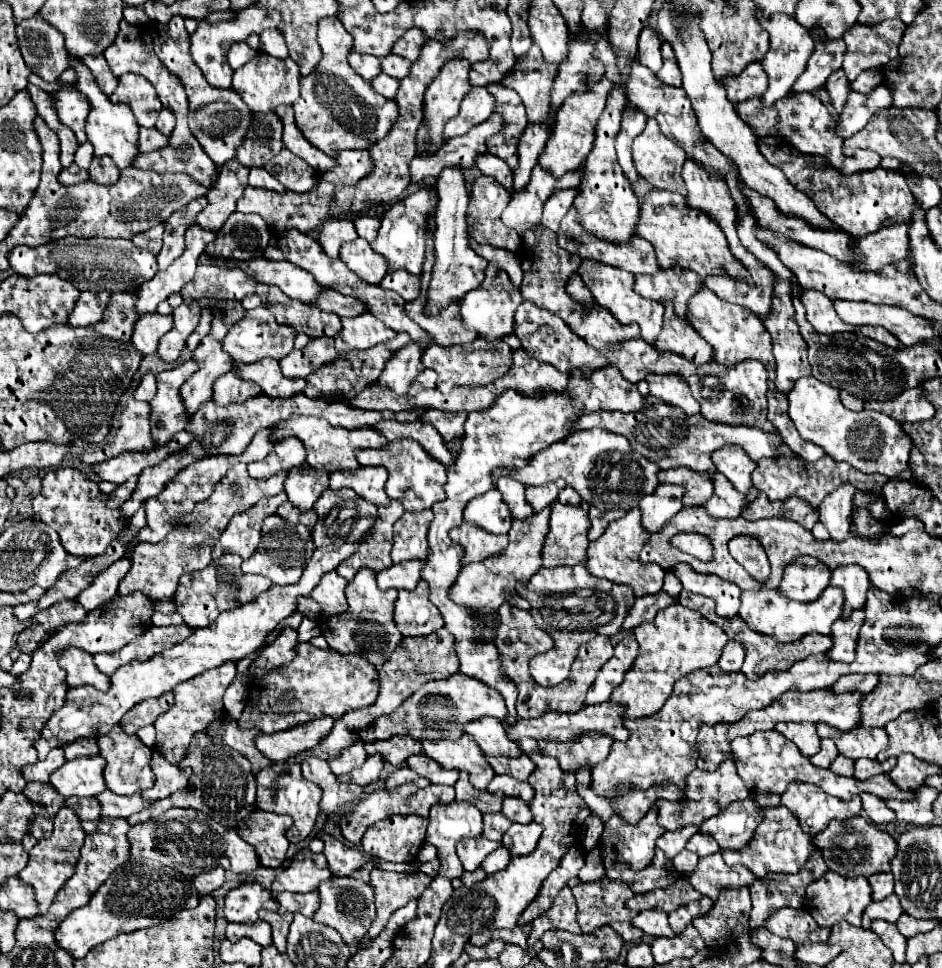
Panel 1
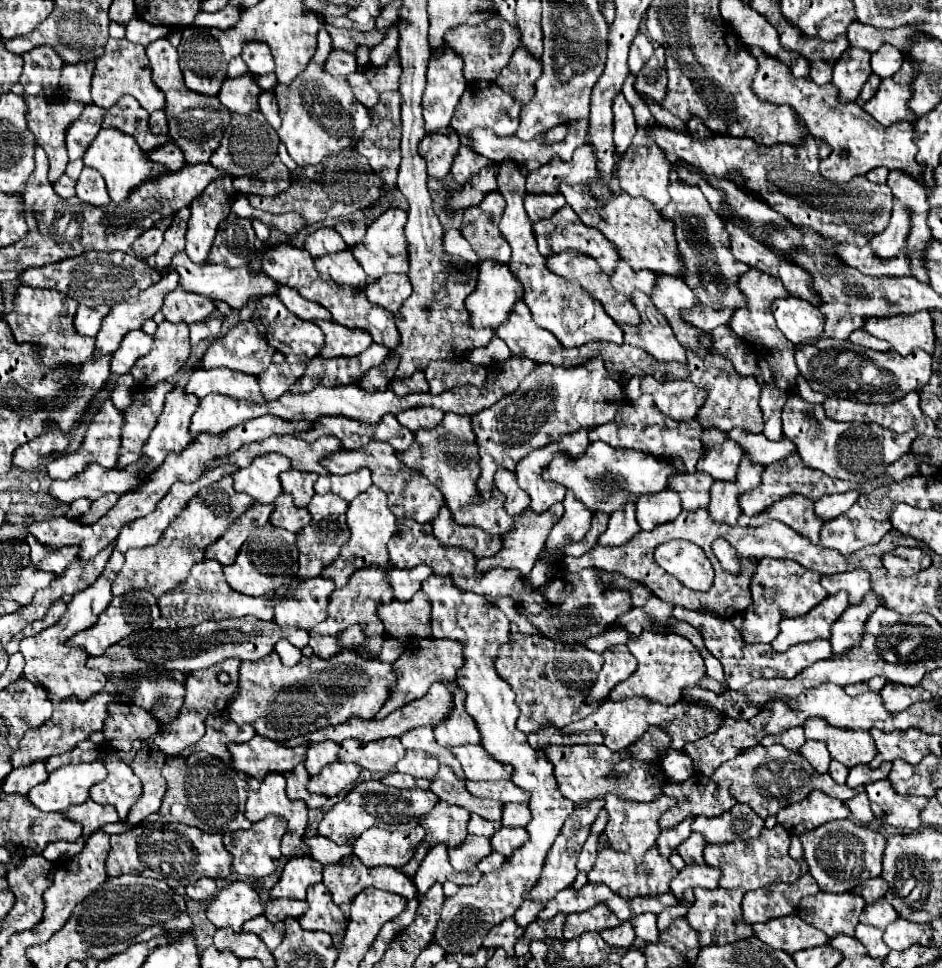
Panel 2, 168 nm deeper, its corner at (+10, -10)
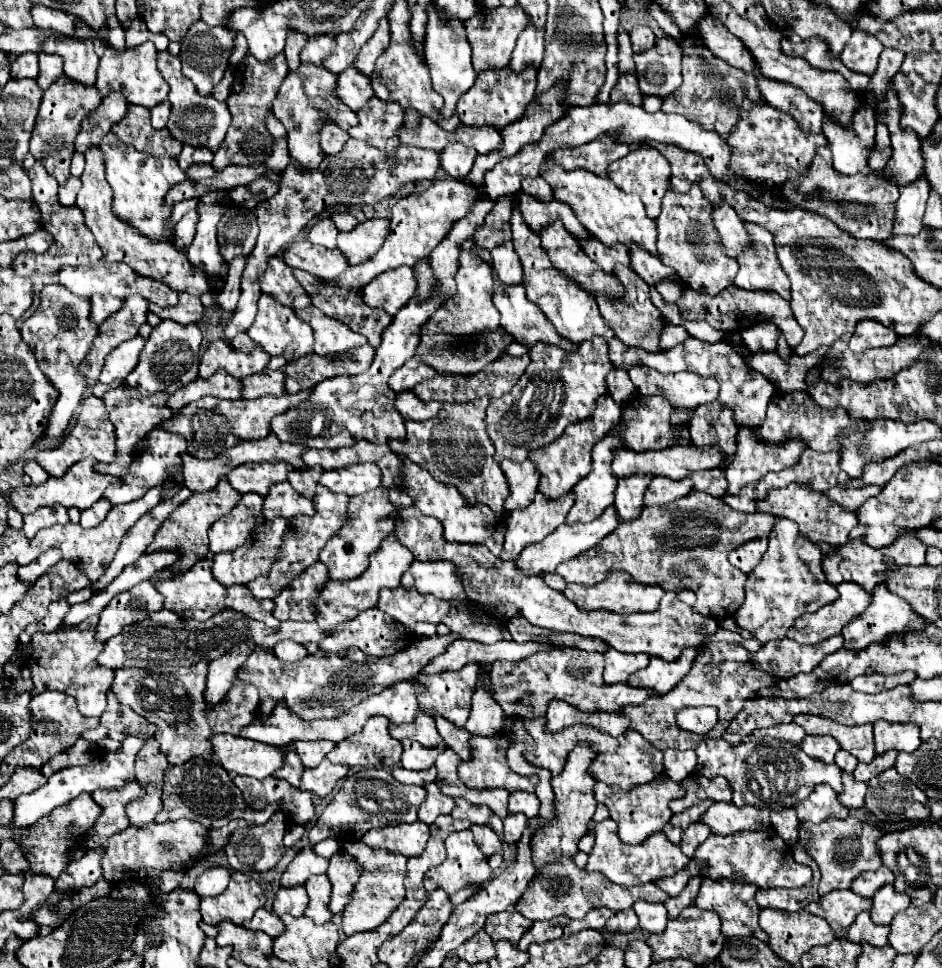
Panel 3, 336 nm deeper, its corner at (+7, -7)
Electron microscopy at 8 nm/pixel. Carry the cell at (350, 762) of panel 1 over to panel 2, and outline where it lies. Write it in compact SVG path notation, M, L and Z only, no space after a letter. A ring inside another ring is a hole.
M317 742L307 748L307 758L305 758L305 768L311 776L321 772L327 764L333 764L339 760L339 750L341 746L335 742Z

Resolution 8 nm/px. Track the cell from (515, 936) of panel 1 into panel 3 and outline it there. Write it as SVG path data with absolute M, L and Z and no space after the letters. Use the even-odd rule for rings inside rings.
M514 907L502 911L502 913L492 913L486 919L486 933L492 937L492 941L506 939L512 945L518 943L518 939L532 927L532 921L520 915Z

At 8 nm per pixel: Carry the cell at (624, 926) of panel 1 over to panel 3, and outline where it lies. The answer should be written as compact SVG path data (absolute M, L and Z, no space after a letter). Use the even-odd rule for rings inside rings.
M624 909L624 911L616 911L616 915L608 921L606 929L612 929L614 933L630 933L638 927L638 917L634 913L634 909Z

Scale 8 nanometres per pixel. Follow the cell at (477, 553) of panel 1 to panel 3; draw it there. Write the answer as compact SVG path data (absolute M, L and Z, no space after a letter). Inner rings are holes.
M404 455L402 457L402 485L406 487L406 493L414 499L418 499L418 509L424 515L432 515L436 519L442 521L444 525L444 537L452 543L476 543L476 545L484 545L488 547L496 557L502 551L502 543L504 543L504 533L506 533L506 515L496 515L492 513L486 505L470 505L460 491L454 485L444 485L438 483L426 469L412 465L412 461L408 461Z

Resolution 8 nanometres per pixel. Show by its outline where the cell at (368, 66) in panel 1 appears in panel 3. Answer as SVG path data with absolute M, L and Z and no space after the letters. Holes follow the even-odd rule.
M318 35L308 39L308 45L300 51L300 61L302 63L314 63L314 65L322 65L322 59L330 53L332 49L332 35Z

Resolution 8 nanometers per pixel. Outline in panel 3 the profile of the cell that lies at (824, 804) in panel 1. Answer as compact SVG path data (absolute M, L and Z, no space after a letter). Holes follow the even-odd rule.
M816 785L816 789L800 803L794 805L798 819L800 821L810 821L810 823L820 823L828 817L836 819L846 819L848 817L848 807L844 807L836 791L830 785Z

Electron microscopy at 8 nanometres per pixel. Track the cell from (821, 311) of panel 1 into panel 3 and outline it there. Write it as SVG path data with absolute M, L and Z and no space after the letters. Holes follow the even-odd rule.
M730 285L728 289L724 289L724 293L712 297L712 295L702 295L696 293L692 289L686 289L682 293L682 297L676 301L682 319L690 319L690 321L708 321L714 329L724 331L724 333L736 333L736 321L738 321L738 329L748 329L750 323L760 323L760 321L772 321L778 325L778 329L784 333L788 345L794 349L798 345L798 341L804 337L804 329L798 325L798 321L792 317L792 309L790 303L784 301L778 293L772 291L746 291L740 289L736 285Z

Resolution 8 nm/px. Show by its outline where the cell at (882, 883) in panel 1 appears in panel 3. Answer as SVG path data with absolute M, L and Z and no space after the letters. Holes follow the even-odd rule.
M880 867L876 871L868 871L868 873L860 873L860 877L856 877L852 881L852 891L862 895L862 897L872 897L882 885L892 883L894 881L894 873L888 867Z

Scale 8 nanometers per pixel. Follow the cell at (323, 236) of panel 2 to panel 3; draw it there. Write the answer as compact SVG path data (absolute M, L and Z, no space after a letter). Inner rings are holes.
M320 219L308 231L308 239L312 243L316 243L316 245L326 247L326 249L334 249L336 247L336 237L338 237L338 229L330 219Z

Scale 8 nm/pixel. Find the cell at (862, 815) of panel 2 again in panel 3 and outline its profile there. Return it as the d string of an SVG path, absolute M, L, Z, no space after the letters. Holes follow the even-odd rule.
M842 773L842 783L844 783L844 791L838 795L838 801L846 807L862 807L868 785L854 781L850 773Z

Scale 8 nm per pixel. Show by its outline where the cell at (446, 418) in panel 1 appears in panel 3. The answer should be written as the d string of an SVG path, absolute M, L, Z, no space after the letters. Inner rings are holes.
M402 391L396 395L396 409L404 419L412 421L426 421L434 417L440 411L442 403L440 401L422 401L416 397L414 391Z

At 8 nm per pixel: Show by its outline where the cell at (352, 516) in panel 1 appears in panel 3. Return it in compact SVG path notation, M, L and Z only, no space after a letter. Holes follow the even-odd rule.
M318 485L316 495L314 495L316 513L312 517L296 515L294 519L288 521L276 563L270 567L270 571L266 575L260 575L248 583L248 589L252 591L252 595L256 599L274 599L284 589L284 585L288 585L288 581L292 581L292 577L296 577L296 573L300 573L300 569L314 565L318 561L318 553L326 545L328 537L332 537L332 533L336 533L336 529L340 529L340 525L344 525L344 521L348 519L346 505L348 505L348 497L344 497L344 493L332 493L330 489Z

